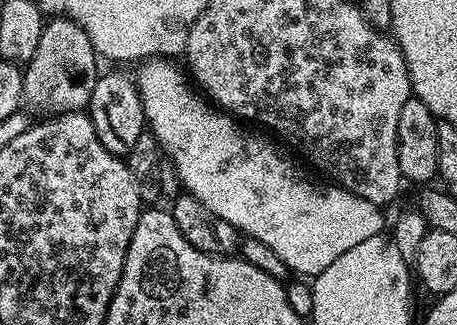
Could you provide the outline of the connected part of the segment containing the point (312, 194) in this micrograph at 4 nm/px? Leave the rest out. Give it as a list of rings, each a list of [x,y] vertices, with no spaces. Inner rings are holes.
[[[148,58],[138,68],[137,83],[144,121],[166,159],[171,159],[174,175],[186,195],[197,198],[216,221],[232,224],[240,228],[243,236],[252,236],[269,246],[292,273],[314,278],[325,270],[325,266],[337,262],[345,250],[353,250],[353,246],[365,242],[365,238],[373,238],[384,231],[383,216],[379,213],[382,211],[376,205],[351,192],[322,192],[314,188],[305,177],[299,176],[289,161],[279,157],[278,150],[269,141],[259,136],[246,136],[228,113],[208,103],[193,87],[188,73],[182,67],[179,69],[175,62],[167,58]]]

